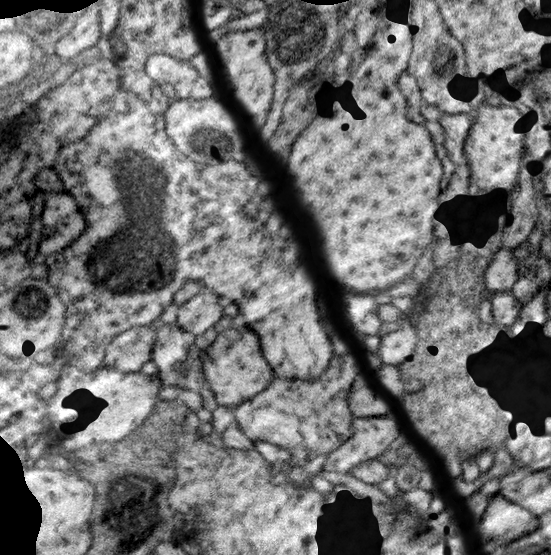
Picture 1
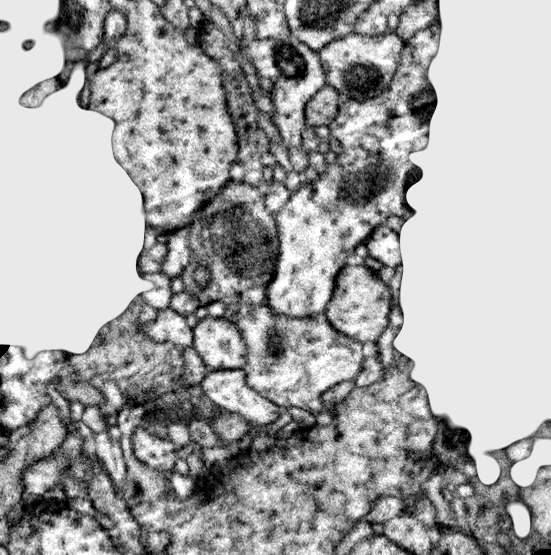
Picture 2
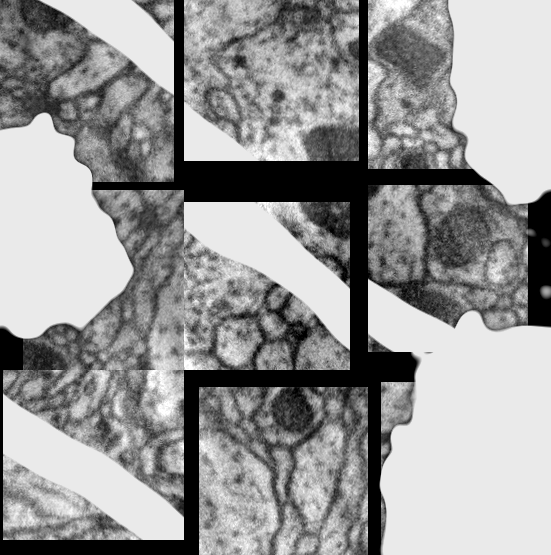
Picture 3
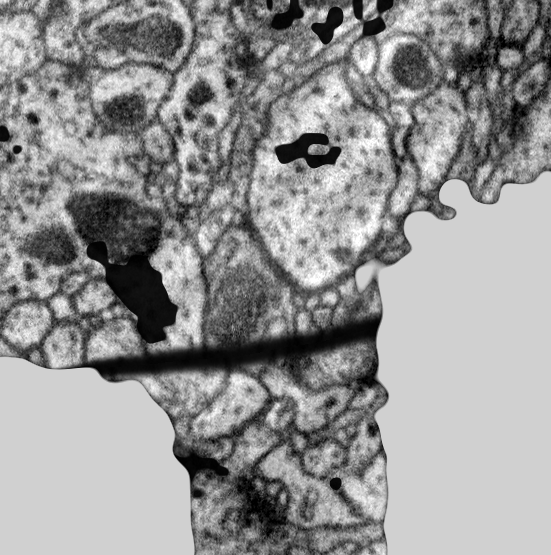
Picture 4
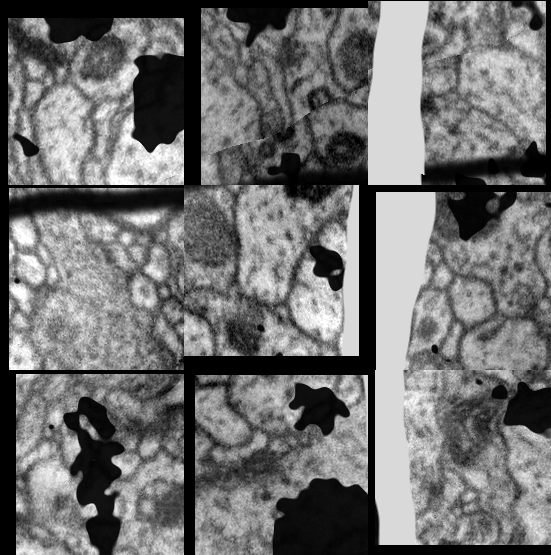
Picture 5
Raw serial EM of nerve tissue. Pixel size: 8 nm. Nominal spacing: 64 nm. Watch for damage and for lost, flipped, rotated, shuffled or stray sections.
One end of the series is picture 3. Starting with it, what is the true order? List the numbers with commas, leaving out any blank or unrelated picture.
3, 4, 5, 2, 1

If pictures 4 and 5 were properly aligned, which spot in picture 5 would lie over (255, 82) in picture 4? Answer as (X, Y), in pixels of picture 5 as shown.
(273, 84)

